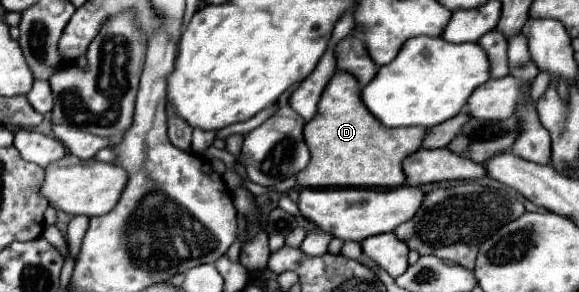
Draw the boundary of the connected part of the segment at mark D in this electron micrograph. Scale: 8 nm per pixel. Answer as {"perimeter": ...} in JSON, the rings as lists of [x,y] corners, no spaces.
{"perimeter":[[[337,70],[321,94],[317,114],[305,122],[303,138],[311,152],[305,170],[297,174],[303,188],[397,188],[405,184],[401,162],[419,150],[425,128],[385,128],[363,106],[359,84]]]}

